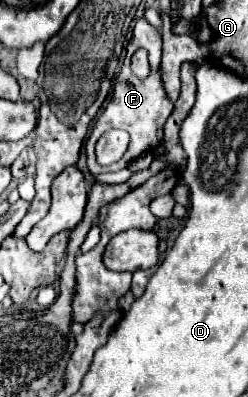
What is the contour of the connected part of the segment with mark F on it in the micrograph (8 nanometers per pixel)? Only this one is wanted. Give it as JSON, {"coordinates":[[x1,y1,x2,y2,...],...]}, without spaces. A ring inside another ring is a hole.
{"coordinates":[[137,19,135,27,133,27,133,37,131,41,127,43,125,47,125,59,123,59,123,69,119,71,119,75,113,79,113,95,109,99,109,103,105,105,103,113,97,117,97,123,91,131,91,137,87,141,87,167,91,171,91,175,97,175,97,163,93,161,95,159,95,141,93,139,99,139,105,131,109,129,125,129,131,137,129,141,129,149,125,151,125,155,111,167,107,167,109,171,119,171,119,169,125,169,137,155,145,153,145,151,151,151,155,149,161,141,163,141,163,125,165,121,169,119,171,111,173,111,173,101,167,97,165,93,165,87,163,87,163,81,161,81,161,51,163,51,163,39,161,39,161,33,151,27,145,19],[137,47,145,47,149,51,149,63,151,63,151,73,149,77,145,79,139,79,137,75,133,75,131,67,129,67,129,59,133,55,133,51]]}

